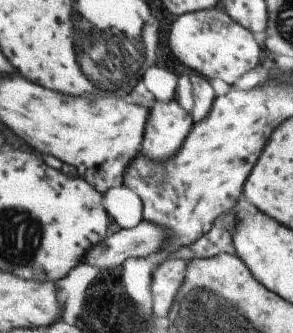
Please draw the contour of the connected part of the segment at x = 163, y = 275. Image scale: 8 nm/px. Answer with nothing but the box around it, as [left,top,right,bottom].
[149,259,185,317]

